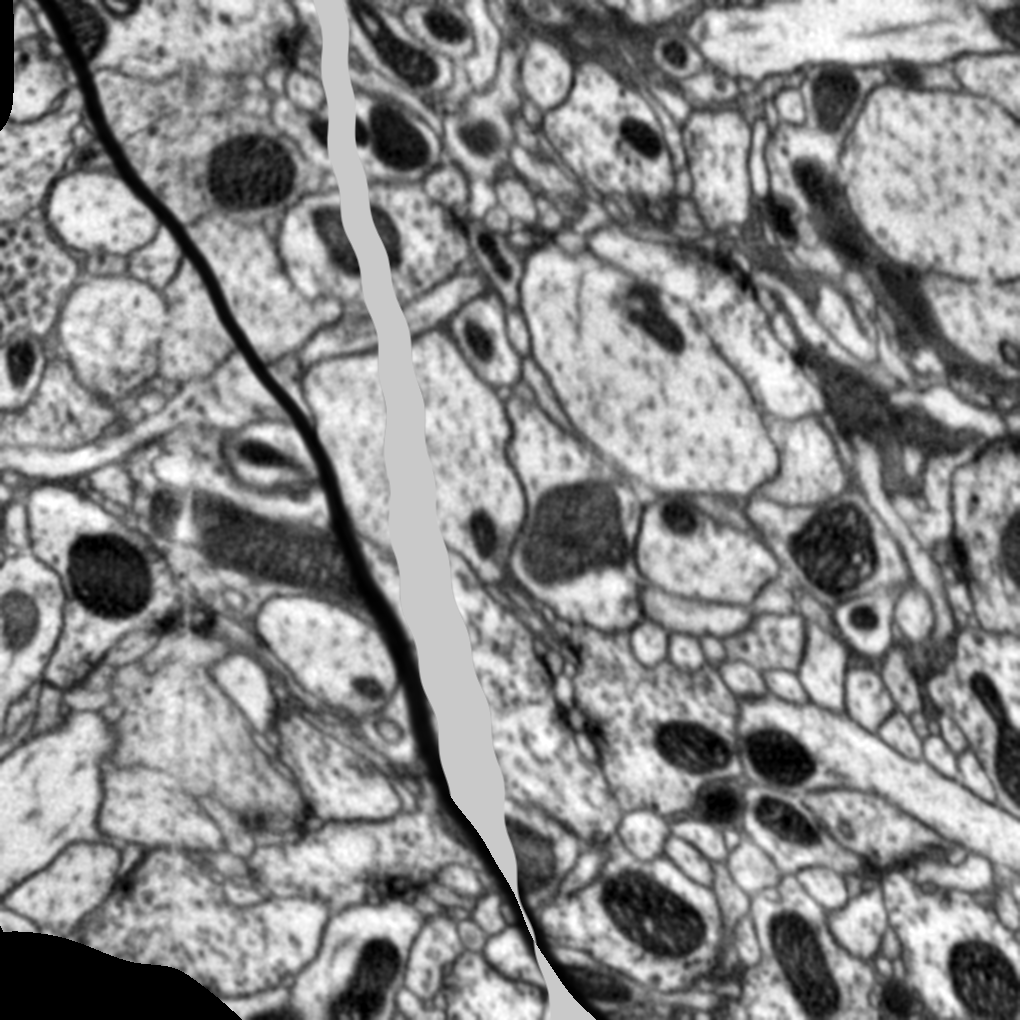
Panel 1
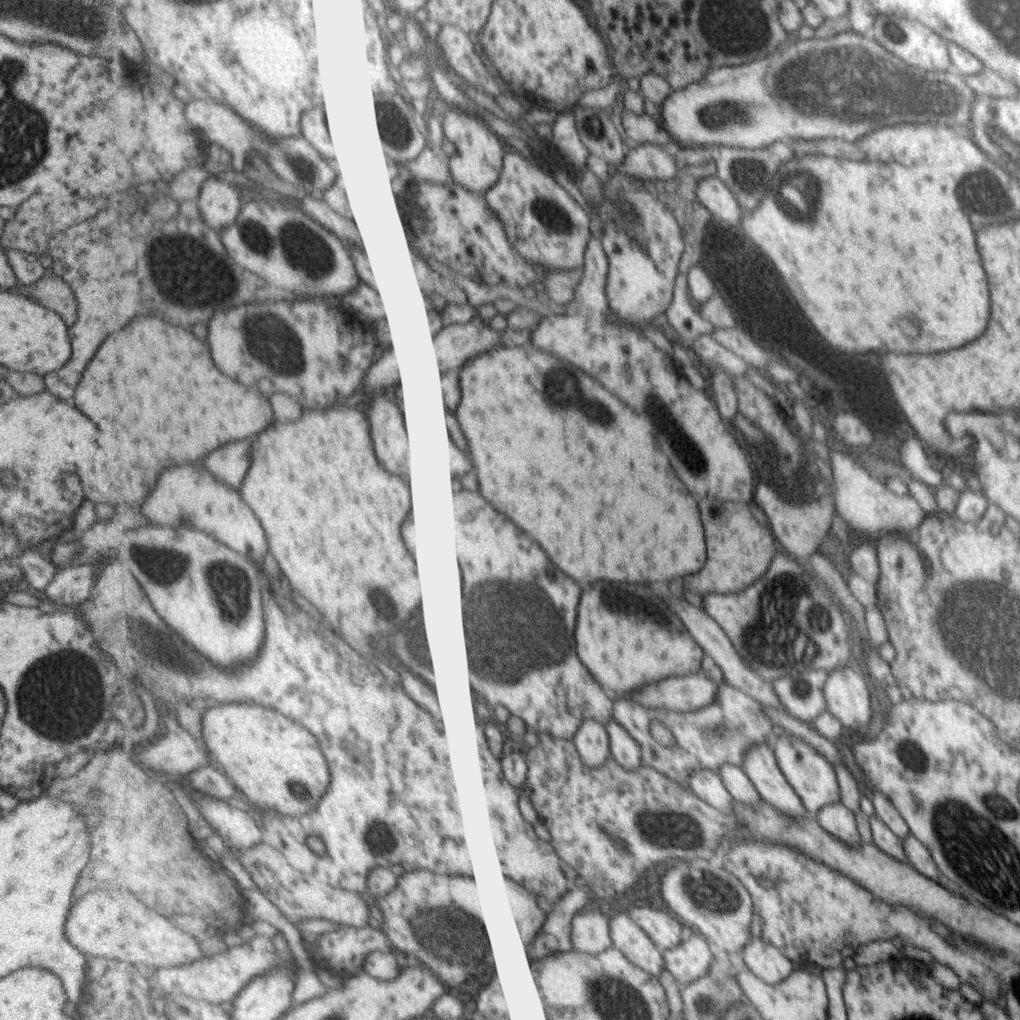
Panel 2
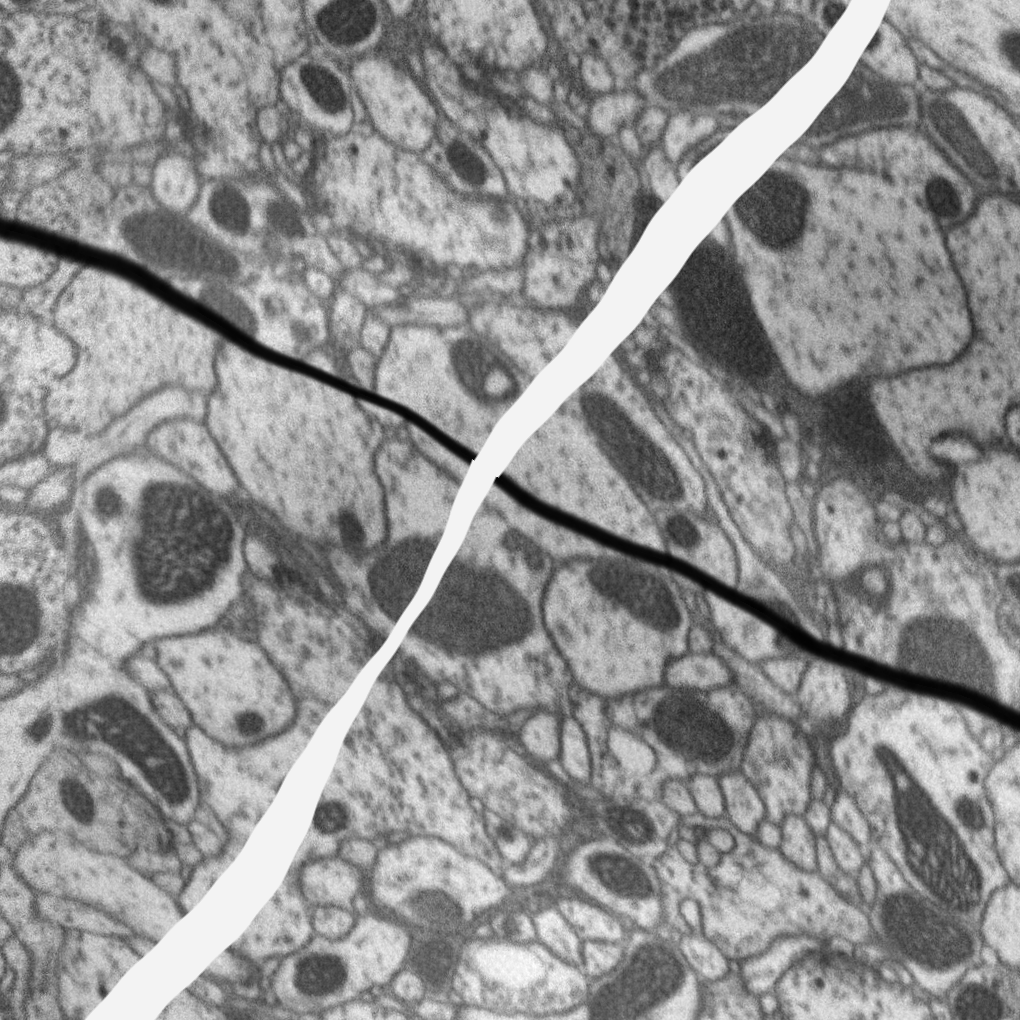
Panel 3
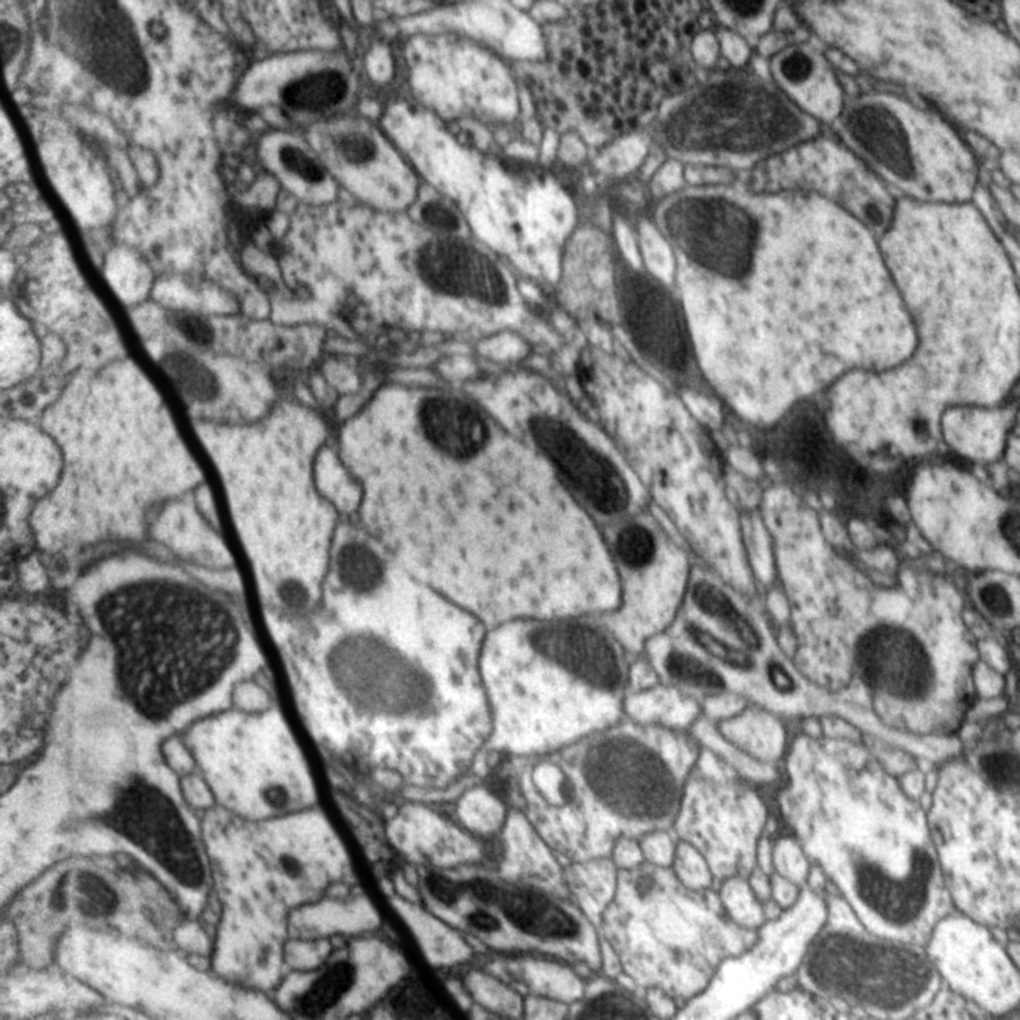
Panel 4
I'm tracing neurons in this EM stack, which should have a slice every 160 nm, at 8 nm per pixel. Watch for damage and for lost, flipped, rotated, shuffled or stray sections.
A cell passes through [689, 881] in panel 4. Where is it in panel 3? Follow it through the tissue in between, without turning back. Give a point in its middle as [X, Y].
[746, 807]

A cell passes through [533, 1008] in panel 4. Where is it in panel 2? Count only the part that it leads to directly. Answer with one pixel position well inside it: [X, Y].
[692, 961]

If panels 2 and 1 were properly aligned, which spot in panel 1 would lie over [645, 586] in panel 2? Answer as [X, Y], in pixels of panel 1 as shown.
[714, 501]

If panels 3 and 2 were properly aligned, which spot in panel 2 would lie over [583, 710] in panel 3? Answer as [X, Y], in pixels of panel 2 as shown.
[616, 727]

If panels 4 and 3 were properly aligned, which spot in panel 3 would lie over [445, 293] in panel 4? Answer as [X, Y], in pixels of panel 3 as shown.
[467, 231]

